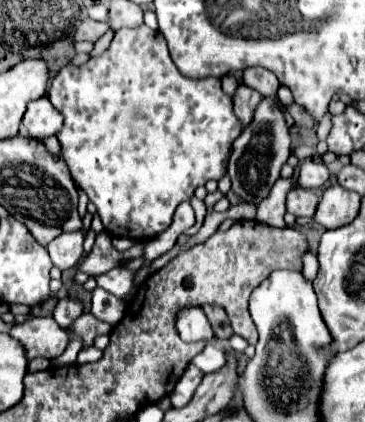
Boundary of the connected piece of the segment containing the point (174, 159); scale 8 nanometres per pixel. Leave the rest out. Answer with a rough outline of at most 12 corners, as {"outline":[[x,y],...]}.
{"outline":[[121,28],[65,64],[61,158],[107,234],[149,238],[225,174],[217,78]]}

